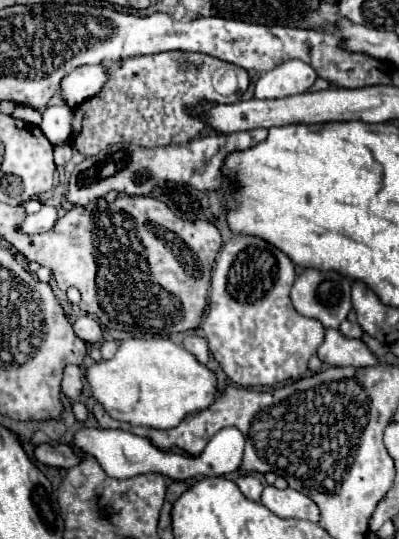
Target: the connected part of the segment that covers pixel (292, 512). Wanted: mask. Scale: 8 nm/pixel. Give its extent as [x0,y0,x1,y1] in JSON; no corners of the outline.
[261,486,319,522]

